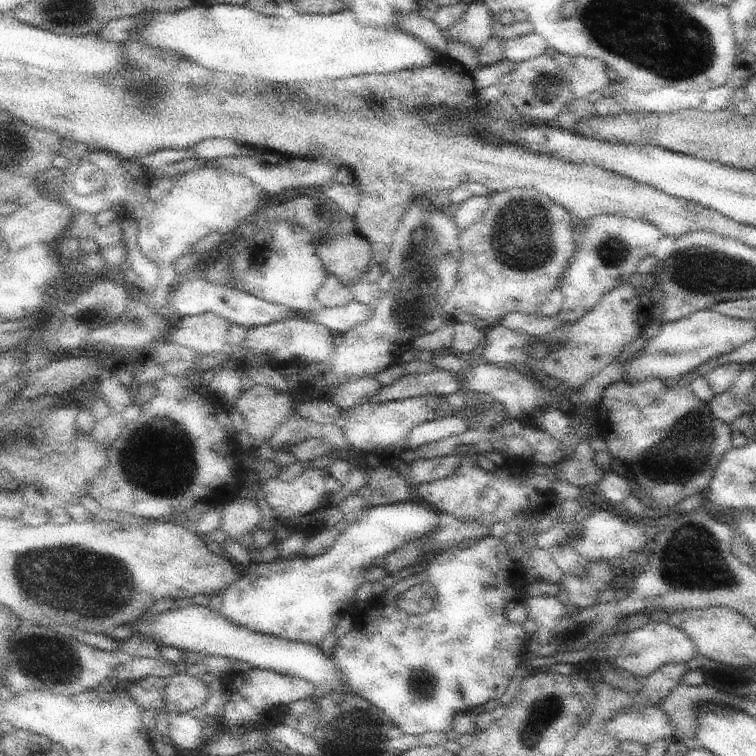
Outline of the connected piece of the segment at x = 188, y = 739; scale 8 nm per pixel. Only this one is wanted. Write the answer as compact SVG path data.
M182 713L170 717L168 723L168 736L178 750L203 749L207 741L207 728L202 719Z

